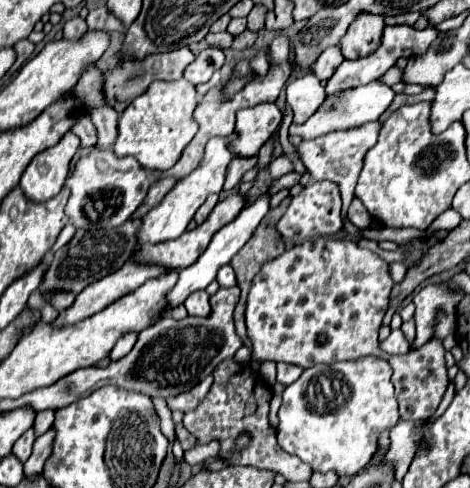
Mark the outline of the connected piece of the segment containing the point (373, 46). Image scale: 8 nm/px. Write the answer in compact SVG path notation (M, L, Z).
M359 16L351 30L341 40L341 54L345 60L357 60L373 54L379 48L383 36L383 16Z

